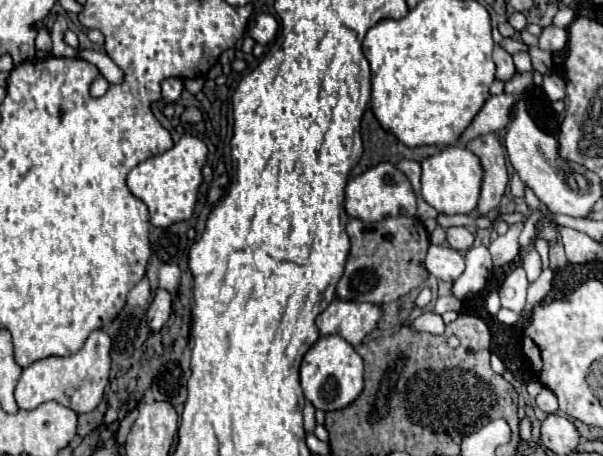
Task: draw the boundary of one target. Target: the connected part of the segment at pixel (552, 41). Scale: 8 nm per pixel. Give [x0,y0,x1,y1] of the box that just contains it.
[538,25,568,52]

